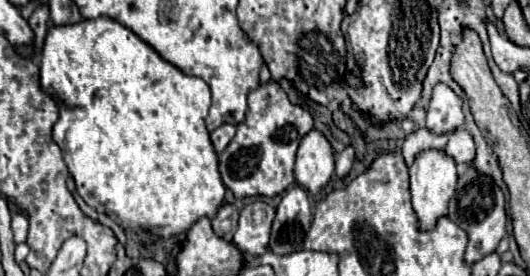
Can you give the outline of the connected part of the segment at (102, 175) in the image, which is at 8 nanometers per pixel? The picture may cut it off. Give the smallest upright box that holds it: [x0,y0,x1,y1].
[41,17,225,239]

